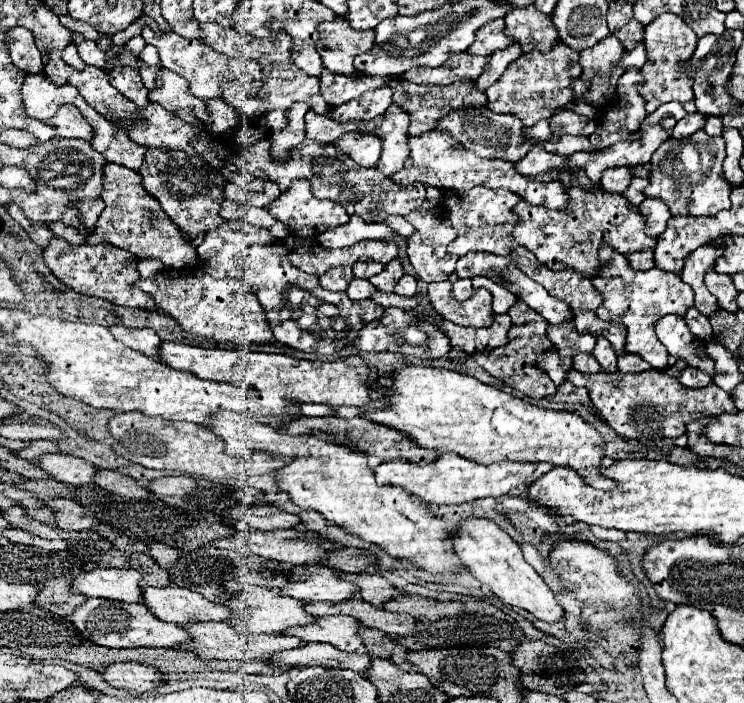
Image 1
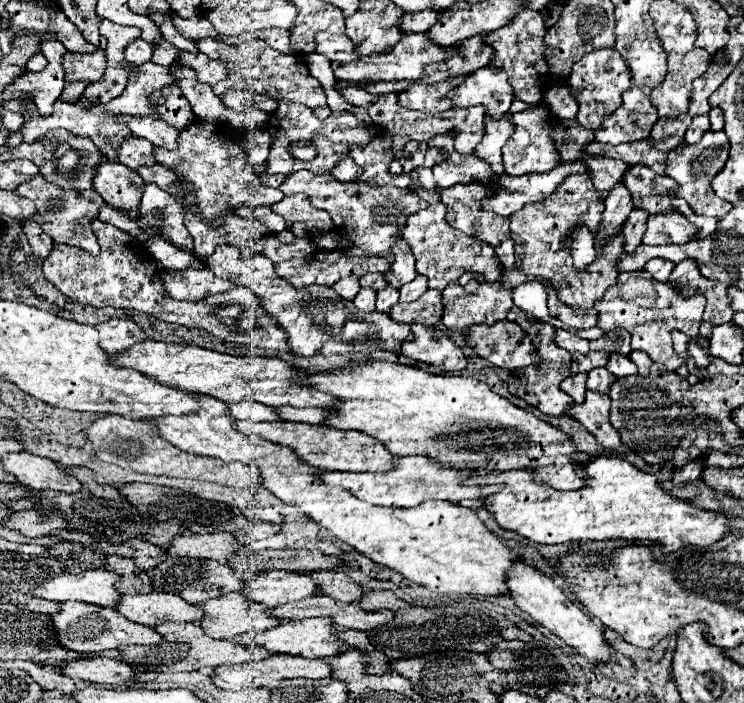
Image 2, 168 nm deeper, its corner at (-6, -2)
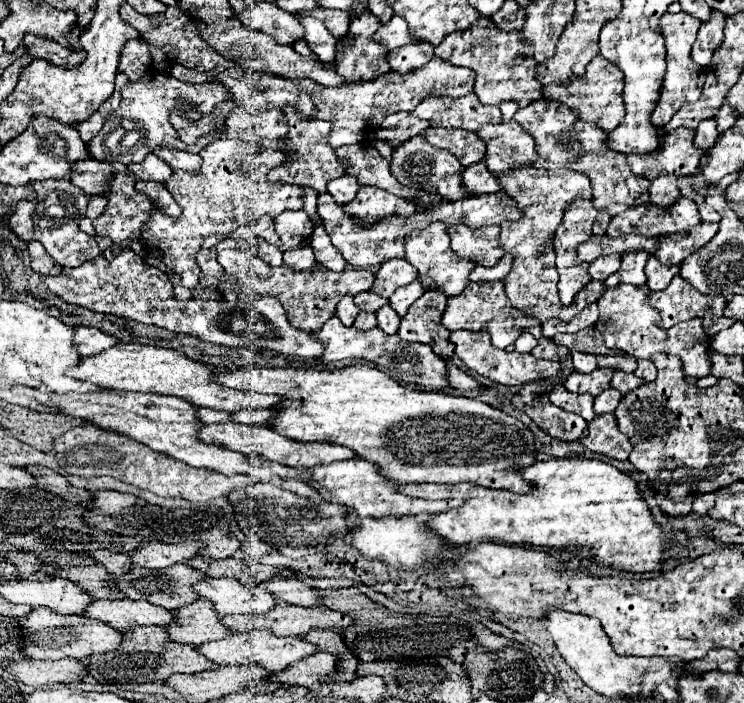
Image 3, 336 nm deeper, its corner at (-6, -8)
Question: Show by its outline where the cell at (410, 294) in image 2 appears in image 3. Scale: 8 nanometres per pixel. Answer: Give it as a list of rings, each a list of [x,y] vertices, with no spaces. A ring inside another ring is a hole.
[[[414,280],[412,284],[408,284],[408,286],[404,286],[404,288],[398,288],[398,290],[390,296],[388,304],[396,310],[398,316],[404,316],[404,314],[408,312],[408,308],[410,308],[422,294],[424,294],[424,288],[420,288],[420,282]]]

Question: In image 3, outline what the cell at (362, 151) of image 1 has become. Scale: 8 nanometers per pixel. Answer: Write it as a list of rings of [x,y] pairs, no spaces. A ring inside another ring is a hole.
[[[342,176],[342,178],[336,178],[332,180],[332,184],[328,184],[328,192],[332,194],[332,198],[338,202],[338,204],[348,204],[354,200],[358,188],[356,188],[356,180],[352,180],[350,176]]]

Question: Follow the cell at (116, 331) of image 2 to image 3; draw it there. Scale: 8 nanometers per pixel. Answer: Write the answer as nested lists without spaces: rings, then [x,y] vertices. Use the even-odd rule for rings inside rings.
[[[76,326],[74,328],[74,342],[76,342],[76,348],[78,348],[80,356],[94,356],[96,352],[112,348],[118,340],[114,336],[104,334],[102,330]]]

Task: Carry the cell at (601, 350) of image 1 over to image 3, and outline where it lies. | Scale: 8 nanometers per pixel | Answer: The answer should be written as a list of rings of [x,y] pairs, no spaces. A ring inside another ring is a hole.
[[[614,372],[612,378],[612,388],[616,388],[622,396],[626,396],[630,390],[642,386],[644,382],[640,378],[636,378],[634,374],[626,374],[626,372]]]

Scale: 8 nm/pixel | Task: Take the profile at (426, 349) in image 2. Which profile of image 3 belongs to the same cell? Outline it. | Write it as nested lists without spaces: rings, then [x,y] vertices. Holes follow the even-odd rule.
[[[446,360],[446,364],[448,364],[448,368],[450,368],[450,386],[452,386],[452,388],[456,388],[456,390],[460,390],[460,392],[480,390],[480,388],[482,388],[480,382],[476,382],[472,376],[464,374],[462,370],[458,370],[450,360]]]

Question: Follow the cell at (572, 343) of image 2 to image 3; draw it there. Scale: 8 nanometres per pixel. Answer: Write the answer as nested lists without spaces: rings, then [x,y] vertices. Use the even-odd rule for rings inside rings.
[[[572,352],[572,362],[574,362],[574,370],[582,372],[582,374],[590,374],[592,370],[598,368],[596,356],[594,354],[582,354],[582,352]]]

